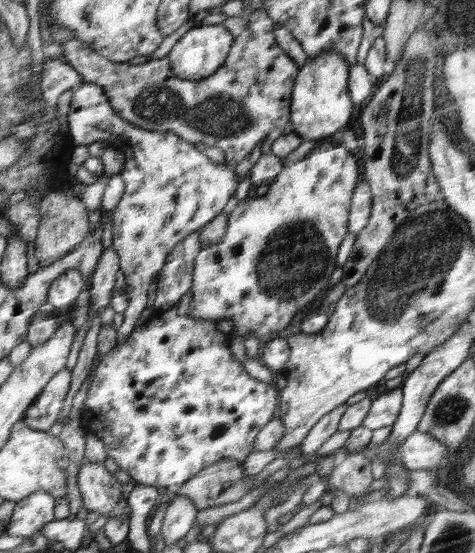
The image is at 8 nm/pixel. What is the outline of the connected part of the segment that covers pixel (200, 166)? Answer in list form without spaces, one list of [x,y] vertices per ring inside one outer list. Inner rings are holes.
[[[83,83],[73,92],[69,103],[68,119],[70,133],[74,145],[88,147],[94,142],[108,138],[115,142],[117,148],[125,155],[125,162],[120,171],[121,178],[125,181],[125,193],[121,201],[111,209],[113,219],[112,248],[119,254],[120,269],[125,275],[124,295],[128,300],[124,311],[124,320],[117,330],[117,344],[129,337],[135,329],[135,321],[139,319],[141,311],[147,303],[147,289],[151,285],[151,279],[155,273],[159,273],[169,252],[182,242],[193,231],[204,228],[223,212],[229,199],[235,196],[237,189],[237,174],[235,167],[226,163],[211,163],[205,153],[197,151],[192,143],[183,140],[179,134],[173,132],[159,132],[141,129],[125,119],[121,119],[115,111],[104,90],[94,84]]]

